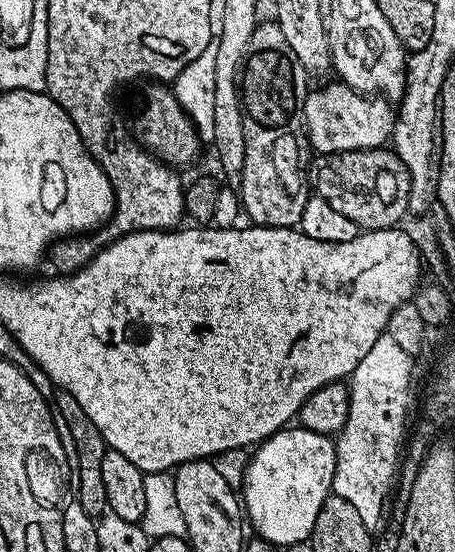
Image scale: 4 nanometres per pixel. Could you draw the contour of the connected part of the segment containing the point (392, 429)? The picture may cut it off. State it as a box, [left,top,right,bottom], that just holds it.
[334,336,413,535]

